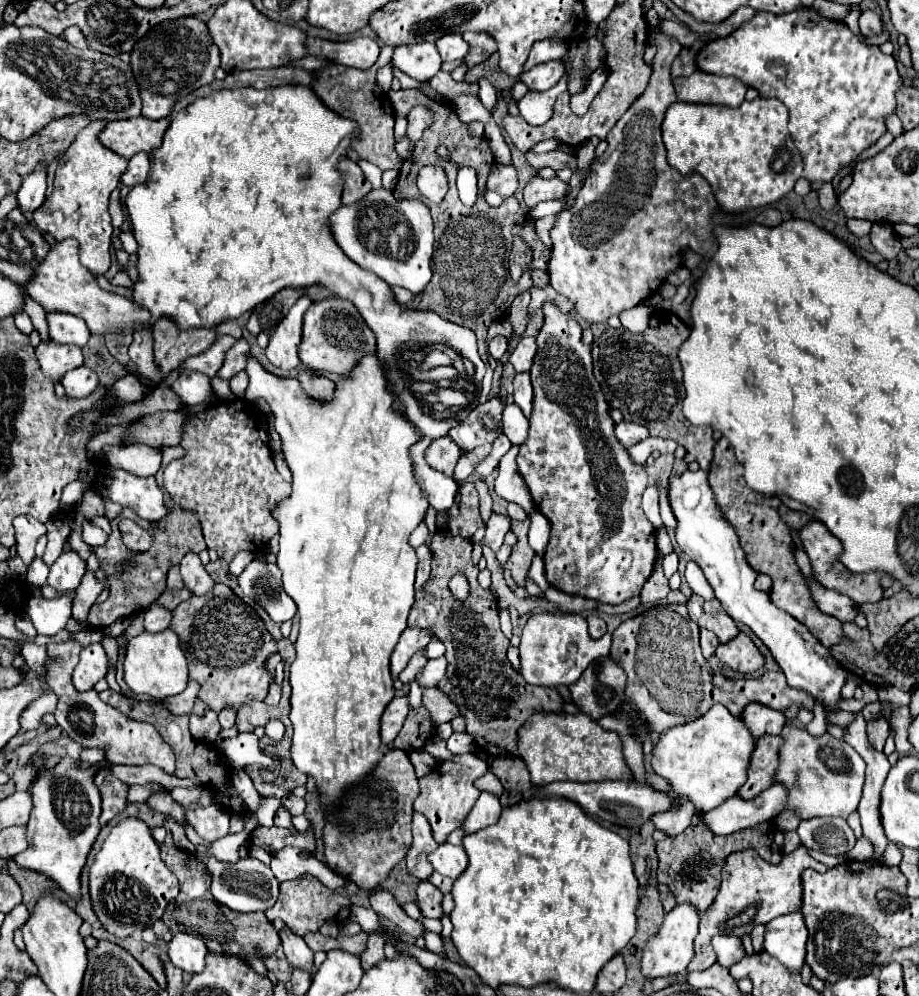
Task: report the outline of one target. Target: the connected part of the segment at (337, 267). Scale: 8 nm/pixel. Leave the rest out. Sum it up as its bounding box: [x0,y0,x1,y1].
[125,83,487,439]

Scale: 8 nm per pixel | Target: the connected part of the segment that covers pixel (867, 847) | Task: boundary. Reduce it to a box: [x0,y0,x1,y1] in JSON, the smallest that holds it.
[847,837,873,861]

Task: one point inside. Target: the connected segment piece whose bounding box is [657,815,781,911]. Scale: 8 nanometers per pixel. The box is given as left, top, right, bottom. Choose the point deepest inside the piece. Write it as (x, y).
(690, 863)

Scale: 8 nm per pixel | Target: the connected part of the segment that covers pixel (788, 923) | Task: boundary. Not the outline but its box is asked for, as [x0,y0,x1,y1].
[765,911,809,973]

